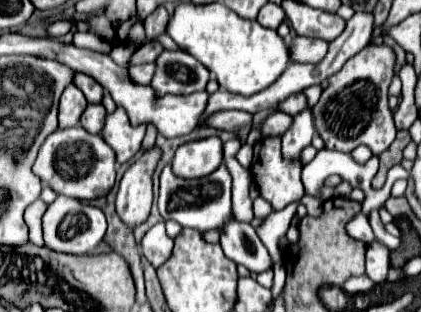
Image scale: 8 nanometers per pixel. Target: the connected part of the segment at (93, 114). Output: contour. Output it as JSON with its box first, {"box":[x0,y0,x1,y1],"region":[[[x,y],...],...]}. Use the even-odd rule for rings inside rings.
{"box":[80,105,106,133],"region":[[[88,105],[80,117],[80,125],[88,133],[100,133],[104,125],[104,117],[106,117],[106,109],[102,105]]]}

